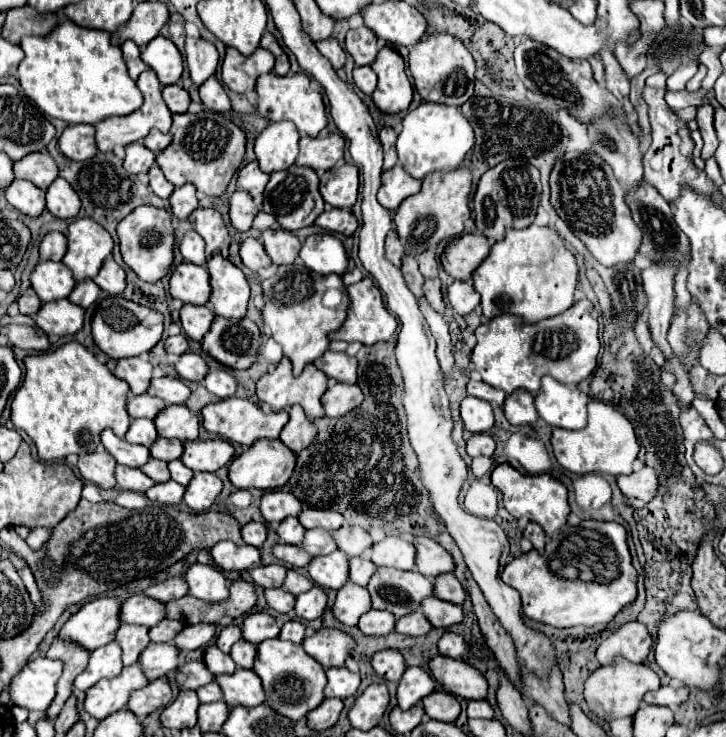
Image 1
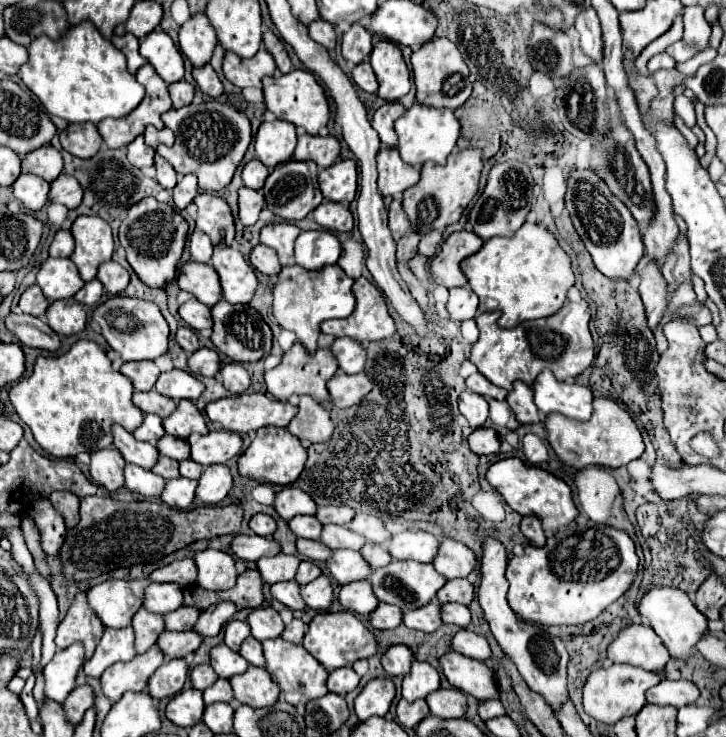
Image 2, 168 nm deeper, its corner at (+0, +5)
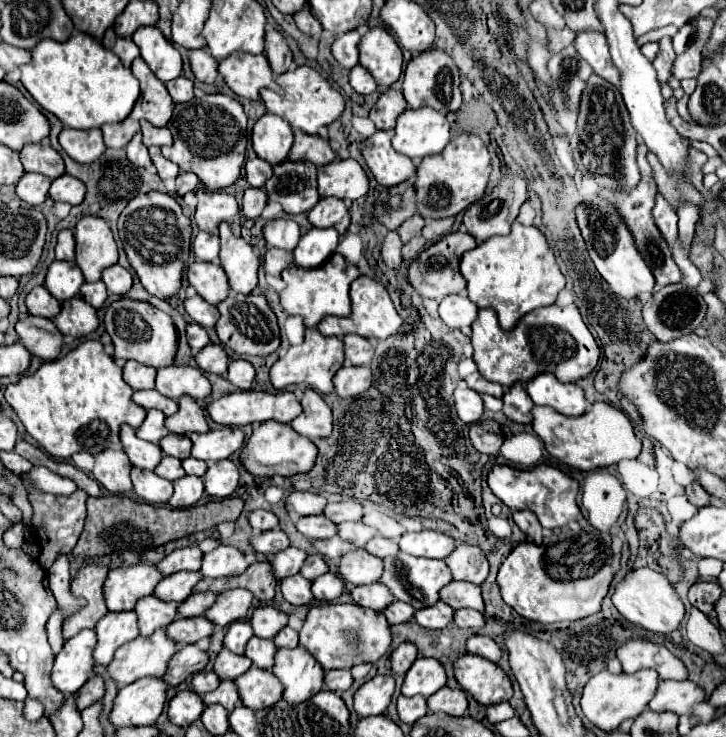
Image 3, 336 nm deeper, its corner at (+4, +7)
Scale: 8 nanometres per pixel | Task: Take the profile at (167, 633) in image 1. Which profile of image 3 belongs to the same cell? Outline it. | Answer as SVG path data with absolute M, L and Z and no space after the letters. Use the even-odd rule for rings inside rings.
M195 593L195 595L189 595L177 609L177 615L179 617L201 617L215 601L215 595L213 593Z

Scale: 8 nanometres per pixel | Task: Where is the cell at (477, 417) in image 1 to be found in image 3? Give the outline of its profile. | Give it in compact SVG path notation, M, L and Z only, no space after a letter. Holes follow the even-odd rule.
M459 385L453 393L455 397L455 407L457 407L457 413L459 413L459 419L467 425L471 423L477 423L483 415L483 401L481 401L481 395L475 393L473 389L469 389L467 385Z

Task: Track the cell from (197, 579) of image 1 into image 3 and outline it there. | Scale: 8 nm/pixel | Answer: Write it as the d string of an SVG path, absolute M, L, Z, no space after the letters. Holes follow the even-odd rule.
M219 545L211 553L203 555L201 575L209 579L217 579L217 577L241 575L245 569L247 569L247 561L239 549L229 545Z

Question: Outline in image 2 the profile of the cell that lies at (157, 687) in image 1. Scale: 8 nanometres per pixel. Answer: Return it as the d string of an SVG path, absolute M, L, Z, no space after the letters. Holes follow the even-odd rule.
M169 659L149 679L147 691L149 691L149 695L153 699L173 697L175 693L179 693L183 689L187 675L189 675L189 663L187 661L183 661L183 659Z

